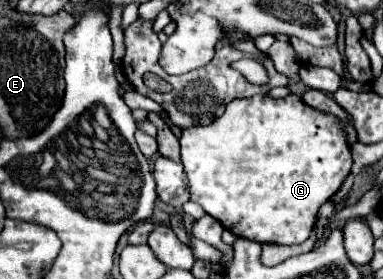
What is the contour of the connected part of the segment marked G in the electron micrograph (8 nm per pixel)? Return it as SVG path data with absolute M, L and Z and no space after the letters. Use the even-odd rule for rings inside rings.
M268 95L234 99L214 123L184 129L180 145L190 201L198 203L234 235L258 243L296 245L306 241L318 209L340 189L352 169L350 145L338 119L308 107L298 95L284 99L272 99Z

